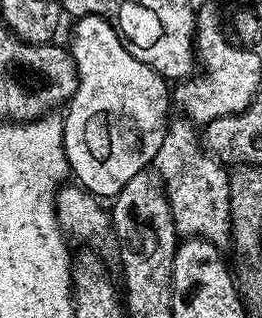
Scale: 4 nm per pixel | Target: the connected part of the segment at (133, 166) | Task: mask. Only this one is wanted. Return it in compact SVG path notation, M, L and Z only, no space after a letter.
M81 17L75 24L70 52L76 64L76 90L66 106L68 114L62 117L64 154L71 176L83 188L97 198L111 199L134 179L134 175L145 172L155 162L170 120L170 85L158 71L146 67L146 63L134 59L134 55L126 51L124 40L106 19Z

